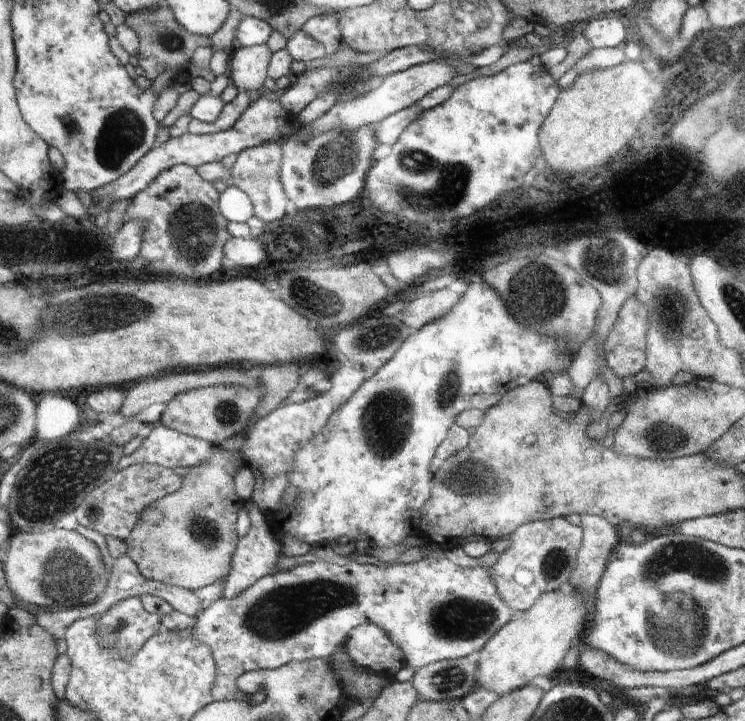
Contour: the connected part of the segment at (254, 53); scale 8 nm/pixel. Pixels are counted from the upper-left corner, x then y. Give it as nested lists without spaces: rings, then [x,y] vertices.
[[[264,44],[232,51],[229,59],[229,80],[238,91],[254,92],[263,87],[272,50]]]

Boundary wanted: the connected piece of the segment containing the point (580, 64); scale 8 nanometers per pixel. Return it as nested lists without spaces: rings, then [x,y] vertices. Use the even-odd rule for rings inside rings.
[[[625,44],[620,47],[608,47],[601,49],[590,49],[574,66],[567,70],[564,76],[560,78],[560,88],[568,88],[572,86],[572,82],[576,80],[578,74],[582,72],[590,72],[590,70],[598,70],[598,68],[610,68],[623,63],[627,60],[624,54]]]

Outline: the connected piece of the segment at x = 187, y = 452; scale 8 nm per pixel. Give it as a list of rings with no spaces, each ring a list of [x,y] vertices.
[[[164,425],[156,426],[150,436],[134,450],[130,456],[124,456],[118,468],[130,464],[156,464],[164,468],[180,466],[200,466],[212,454],[213,444],[184,433],[170,430]]]

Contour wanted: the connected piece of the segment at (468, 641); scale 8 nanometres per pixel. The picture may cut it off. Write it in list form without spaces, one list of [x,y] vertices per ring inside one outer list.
[[[445,556],[442,559],[438,560],[432,560],[432,558],[426,558],[426,560],[420,560],[416,561],[414,563],[394,563],[389,565],[373,565],[373,564],[359,564],[358,562],[349,562],[348,564],[333,564],[333,563],[327,563],[323,560],[318,560],[313,563],[307,563],[302,564],[300,566],[296,566],[292,569],[286,569],[284,572],[279,572],[278,574],[271,574],[267,577],[259,578],[258,581],[255,582],[254,585],[251,586],[250,589],[244,590],[242,594],[238,594],[238,596],[234,596],[234,598],[220,598],[217,601],[213,601],[212,603],[205,604],[205,607],[201,609],[201,611],[195,616],[196,622],[194,623],[194,630],[192,630],[192,638],[196,638],[196,640],[200,640],[200,642],[204,642],[204,644],[208,644],[210,646],[210,650],[212,650],[212,655],[215,658],[215,664],[217,667],[217,680],[215,681],[215,688],[213,689],[213,695],[214,692],[216,692],[215,700],[238,700],[240,698],[240,692],[238,692],[238,680],[239,677],[242,677],[244,673],[247,673],[248,671],[258,671],[262,669],[278,669],[280,666],[284,666],[284,664],[288,664],[288,662],[302,662],[304,660],[312,660],[312,658],[316,658],[316,660],[329,660],[332,656],[332,654],[338,652],[340,649],[340,646],[343,645],[343,642],[347,640],[347,637],[350,636],[350,633],[359,625],[365,625],[365,624],[375,624],[376,626],[384,627],[384,630],[387,630],[387,634],[391,635],[393,639],[403,649],[404,658],[407,659],[407,664],[410,665],[413,669],[416,671],[418,669],[422,669],[423,666],[430,665],[431,663],[438,662],[440,660],[446,660],[446,659],[461,659],[464,657],[467,657],[468,654],[472,654],[472,652],[478,652],[482,649],[482,646],[494,636],[500,629],[503,628],[504,625],[506,625],[511,618],[516,615],[510,607],[507,606],[506,603],[503,602],[503,598],[498,592],[498,588],[495,586],[494,580],[491,578],[491,572],[489,571],[489,568],[484,568],[482,566],[476,566],[476,567],[462,567],[459,565],[456,565],[454,562],[447,559]]]

